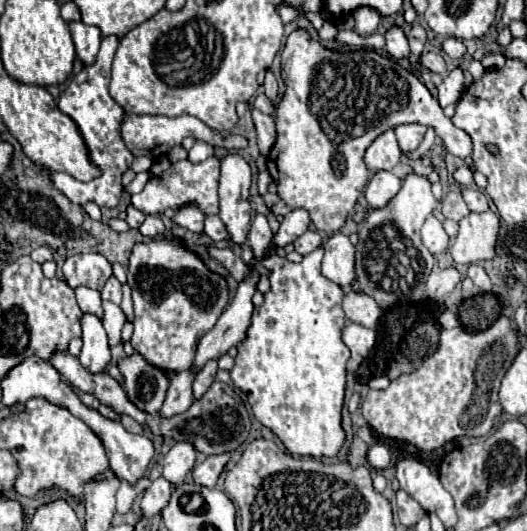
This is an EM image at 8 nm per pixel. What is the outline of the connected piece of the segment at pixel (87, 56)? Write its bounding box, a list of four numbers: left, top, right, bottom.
[69,21,101,65]

